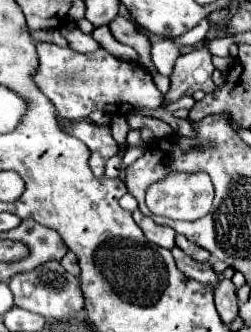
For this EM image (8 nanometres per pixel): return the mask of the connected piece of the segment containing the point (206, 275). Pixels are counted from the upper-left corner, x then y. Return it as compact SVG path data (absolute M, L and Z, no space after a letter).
M178 247L172 249L172 255L174 255L174 259L176 259L176 267L178 267L188 279L194 279L194 281L200 281L200 283L206 283L206 285L216 287L220 275L212 269L210 263L200 263L200 261L188 257L188 255L186 255L182 249L178 249Z

